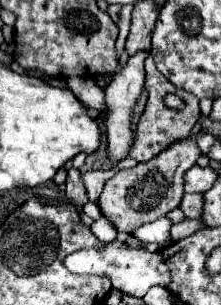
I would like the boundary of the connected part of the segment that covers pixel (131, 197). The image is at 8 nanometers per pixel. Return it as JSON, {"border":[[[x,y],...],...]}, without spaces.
{"border":[[[193,137],[179,141],[171,147],[167,147],[163,153],[155,155],[147,163],[137,163],[131,169],[117,171],[107,183],[103,193],[99,195],[99,209],[101,213],[115,225],[117,231],[133,233],[137,227],[151,223],[159,217],[165,217],[169,211],[173,211],[181,197],[183,197],[183,173],[191,169],[191,165],[199,159],[199,149],[193,141]]]}

